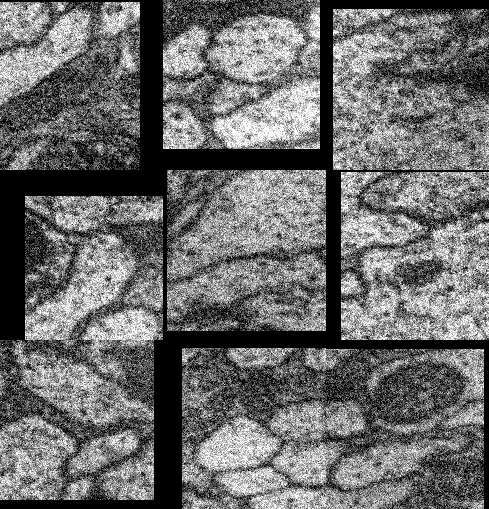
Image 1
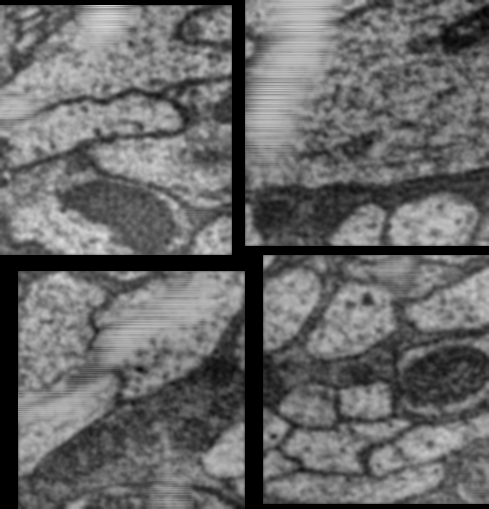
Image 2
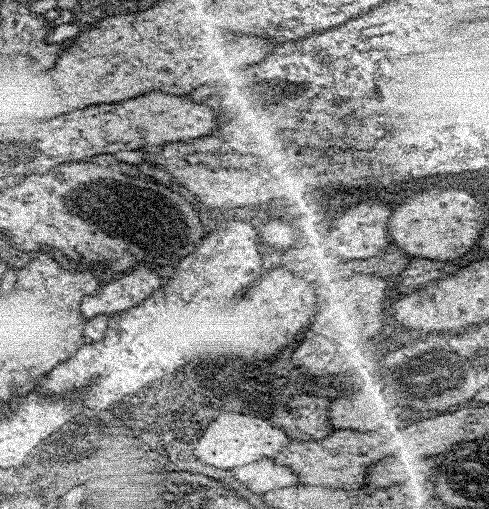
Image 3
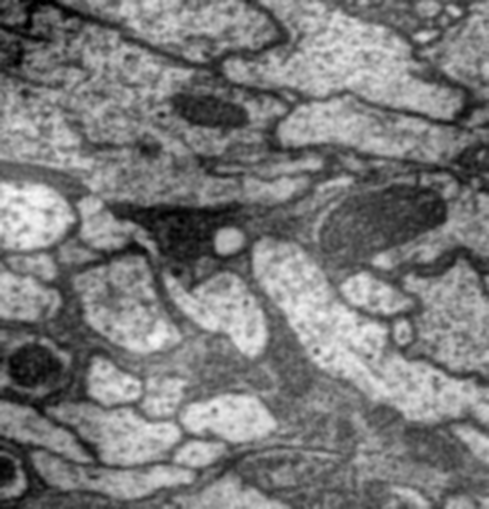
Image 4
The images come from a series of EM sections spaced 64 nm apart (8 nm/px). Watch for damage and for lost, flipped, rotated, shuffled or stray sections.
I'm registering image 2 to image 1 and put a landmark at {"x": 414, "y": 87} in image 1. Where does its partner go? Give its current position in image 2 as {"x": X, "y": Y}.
{"x": 408, "y": 69}

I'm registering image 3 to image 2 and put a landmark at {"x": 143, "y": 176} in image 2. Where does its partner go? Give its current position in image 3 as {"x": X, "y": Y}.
{"x": 159, "y": 179}

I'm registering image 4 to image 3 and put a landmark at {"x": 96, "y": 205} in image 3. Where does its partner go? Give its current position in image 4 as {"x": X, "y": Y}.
{"x": 408, "y": 210}

